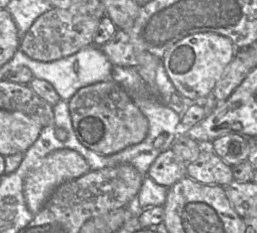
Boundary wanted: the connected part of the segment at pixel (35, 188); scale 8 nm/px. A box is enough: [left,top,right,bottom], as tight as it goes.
[23,149,90,216]

